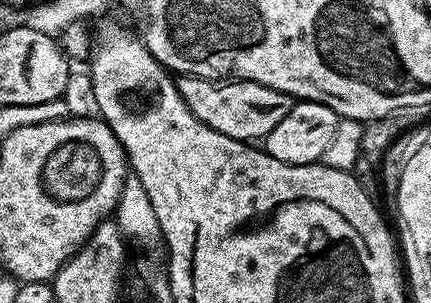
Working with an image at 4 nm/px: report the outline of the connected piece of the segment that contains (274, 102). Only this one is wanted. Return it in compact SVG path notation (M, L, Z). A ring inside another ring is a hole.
M181 75L176 80L176 89L198 122L206 122L210 130L218 130L230 138L245 142L263 141L270 130L274 130L274 126L278 126L278 122L290 114L294 103L293 97L282 90L249 80L207 80L201 76Z

